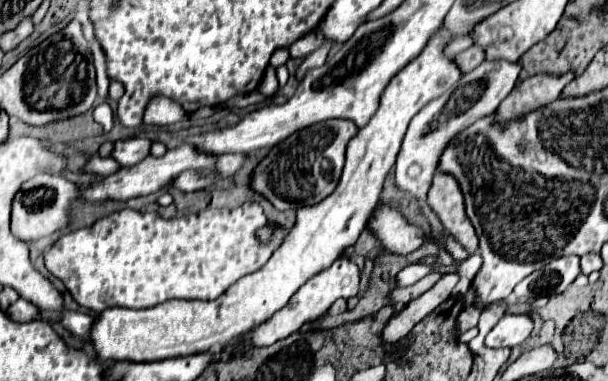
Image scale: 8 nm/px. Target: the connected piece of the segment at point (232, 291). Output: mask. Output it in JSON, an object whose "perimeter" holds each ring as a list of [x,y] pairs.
{"perimeter":[[[445,26],[437,28],[425,50],[391,78],[381,94],[379,110],[347,144],[347,162],[337,190],[321,204],[301,208],[297,212],[297,222],[293,230],[289,230],[285,244],[263,268],[239,278],[213,302],[173,298],[149,310],[129,310],[119,306],[105,308],[95,318],[87,340],[97,358],[103,362],[155,362],[233,344],[257,324],[269,320],[269,316],[281,310],[311,276],[329,268],[347,246],[357,242],[359,234],[365,230],[367,218],[379,202],[383,180],[395,164],[411,118],[427,102],[439,98],[459,80],[461,74],[455,60],[445,56],[445,48],[451,40],[453,34]]]}

